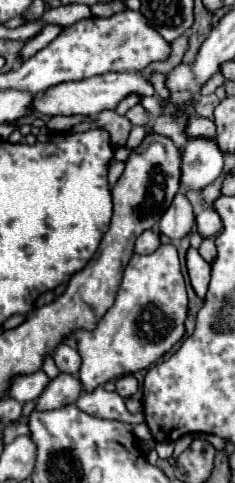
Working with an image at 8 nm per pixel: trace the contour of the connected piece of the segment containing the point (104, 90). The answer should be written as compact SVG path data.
M140 71L106 73L100 77L90 77L88 81L68 81L64 85L54 85L52 89L46 89L36 95L36 101L32 101L32 109L50 117L52 115L98 115L104 109L116 109L122 97L126 97L132 91L140 95L154 95L152 85Z

